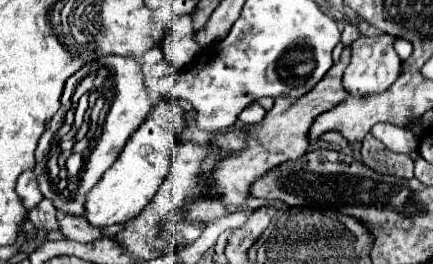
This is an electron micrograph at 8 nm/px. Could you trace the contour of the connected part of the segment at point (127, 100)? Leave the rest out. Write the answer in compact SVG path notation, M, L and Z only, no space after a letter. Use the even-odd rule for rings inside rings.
M105 55L101 59L95 59L93 63L87 63L85 67L81 67L81 71L73 73L69 77L69 81L65 83L65 91L61 95L61 109L57 111L57 115L51 119L49 129L41 135L39 139L39 147L37 147L37 165L35 165L35 175L39 181L39 189L43 193L43 197L51 199L55 209L61 211L69 211L71 215L83 215L83 207L85 207L85 195L87 191L101 179L101 175L115 163L115 159L119 157L119 153L123 151L127 139L131 137L131 133L149 117L153 109L153 103L149 99L149 91L145 87L143 81L143 73L141 73L141 65L133 55ZM79 91L83 93L97 93L97 137L89 149L89 157L85 161L85 167L79 173L79 187L61 197L59 193L55 193L49 173L47 173L47 155L51 151L51 143L55 139L55 133L61 129L63 121L65 121L65 113L73 107L73 97L79 95Z

